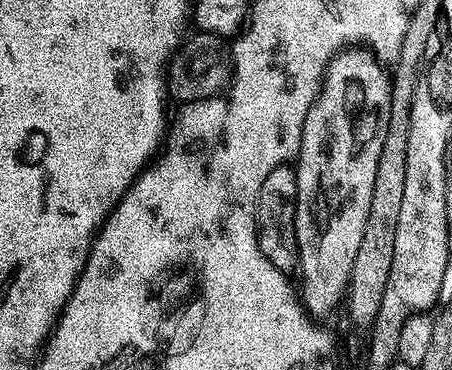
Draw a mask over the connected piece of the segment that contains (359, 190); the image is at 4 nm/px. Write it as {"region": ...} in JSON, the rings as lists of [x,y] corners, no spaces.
{"region":[[[354,45],[340,51],[325,69],[325,82],[317,95],[313,108],[309,110],[307,121],[303,123],[303,137],[301,138],[301,151],[295,160],[295,174],[297,177],[297,197],[293,208],[293,238],[297,248],[296,270],[301,270],[301,283],[299,294],[305,305],[306,311],[314,320],[324,320],[324,315],[329,315],[337,306],[342,306],[349,290],[349,278],[355,269],[355,257],[359,254],[359,245],[363,242],[363,231],[367,229],[367,215],[371,213],[371,192],[375,189],[375,169],[379,169],[379,153],[383,153],[383,141],[387,141],[387,121],[391,117],[391,79],[385,76],[382,60],[378,59],[372,51]]]}

